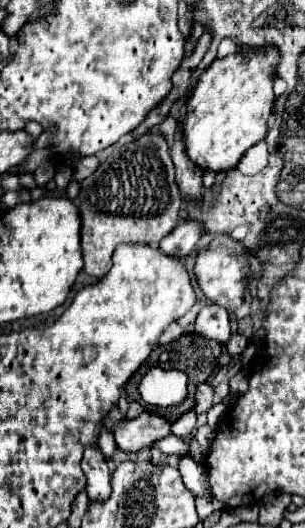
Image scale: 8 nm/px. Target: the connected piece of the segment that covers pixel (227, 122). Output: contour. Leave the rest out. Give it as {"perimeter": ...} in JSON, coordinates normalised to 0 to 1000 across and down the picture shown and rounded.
{"perimeter":[[[898,91],[780,98],[702,114],[636,163],[597,223],[597,261],[616,299],[662,322],[734,326],[767,318],[800,288],[866,265],[872,227],[892,216],[892,152],[911,121]]]}

